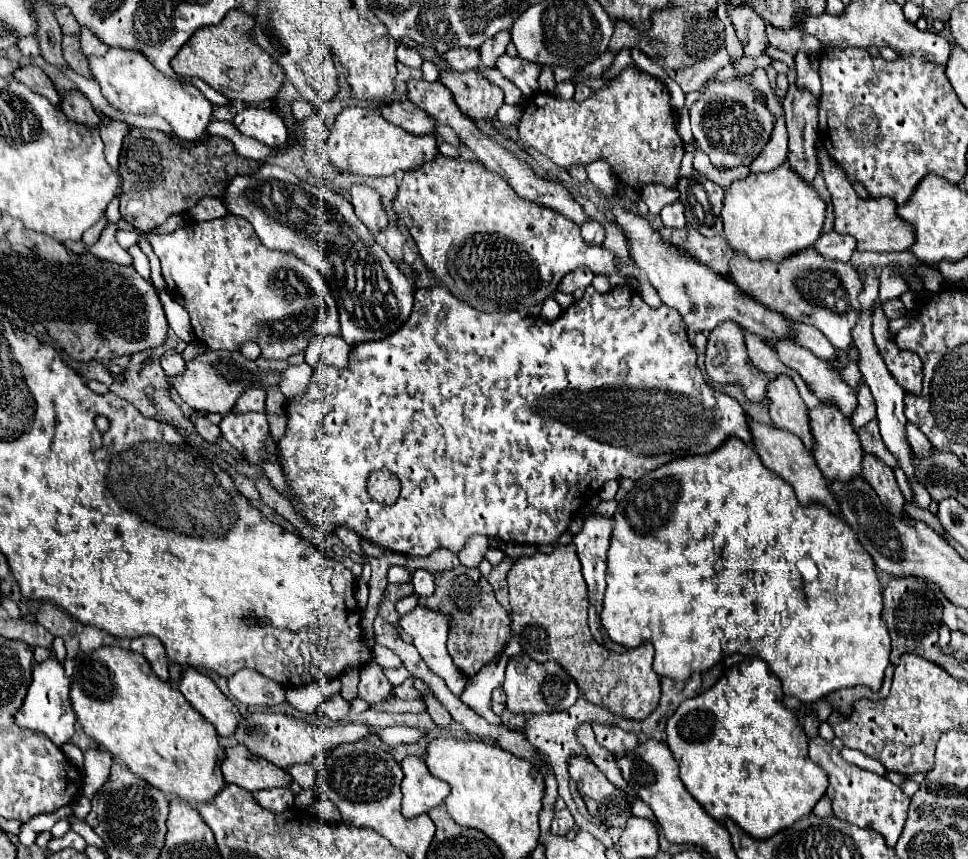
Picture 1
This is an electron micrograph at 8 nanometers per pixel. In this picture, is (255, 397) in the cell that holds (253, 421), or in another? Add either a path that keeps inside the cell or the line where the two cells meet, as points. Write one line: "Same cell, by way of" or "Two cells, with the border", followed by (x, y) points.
Two cells, with the border (234, 408), (235, 414), (244, 414), (247, 412), (254, 411), (264, 411)

